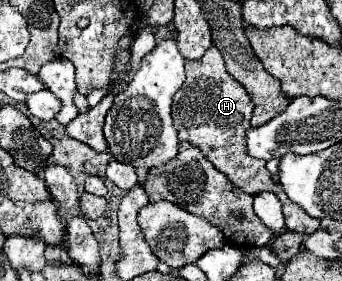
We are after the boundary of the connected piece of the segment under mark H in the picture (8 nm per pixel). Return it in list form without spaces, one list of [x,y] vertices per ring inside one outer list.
[[[214,45],[200,59],[186,61],[186,81],[176,91],[172,101],[172,117],[174,127],[178,131],[178,139],[198,145],[202,153],[214,163],[214,167],[224,175],[228,175],[230,181],[238,185],[244,193],[258,195],[262,191],[272,191],[282,203],[286,227],[296,233],[310,235],[320,227],[320,219],[310,217],[304,209],[300,209],[286,197],[282,185],[272,181],[272,175],[266,169],[266,161],[252,159],[252,155],[248,155],[246,131],[252,127],[250,125],[252,111],[254,111],[252,99],[248,97],[246,89],[242,89],[236,83],[236,79],[226,71],[224,59]]]

